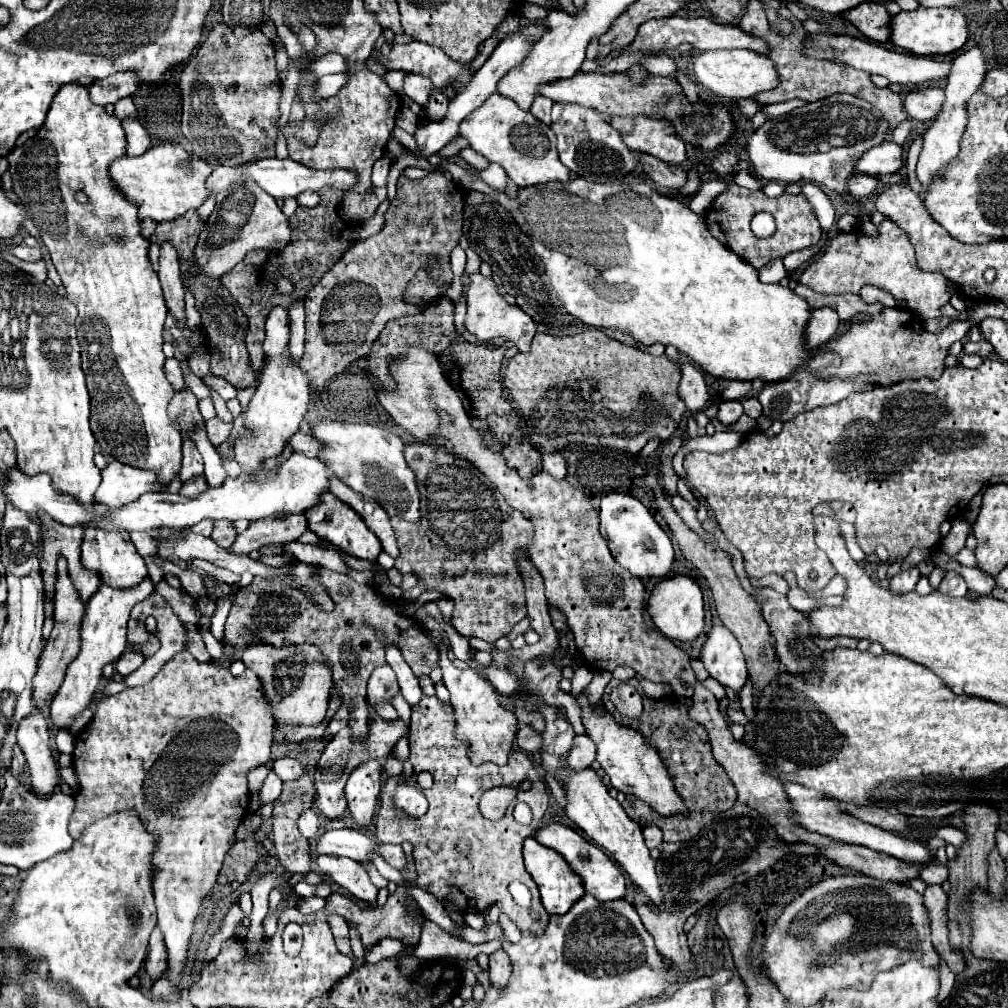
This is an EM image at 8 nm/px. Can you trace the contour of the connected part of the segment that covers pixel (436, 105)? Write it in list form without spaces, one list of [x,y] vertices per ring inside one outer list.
[[[433,89],[429,95],[429,101],[423,105],[423,111],[427,113],[429,121],[439,121],[447,113],[447,107],[449,107],[449,99],[445,97],[445,93],[439,89]]]

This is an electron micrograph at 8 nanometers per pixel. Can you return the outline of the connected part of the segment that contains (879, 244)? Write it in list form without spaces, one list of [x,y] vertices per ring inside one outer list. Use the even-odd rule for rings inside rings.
[[[883,219],[879,225],[879,235],[871,239],[871,235],[859,235],[859,231],[839,231],[829,247],[825,249],[823,257],[813,259],[803,273],[799,275],[799,283],[811,287],[817,293],[859,293],[863,285],[879,287],[887,293],[891,293],[895,299],[905,299],[909,303],[909,309],[921,315],[923,319],[939,319],[939,307],[949,303],[947,293],[947,279],[939,273],[925,273],[917,267],[915,251],[911,247],[911,241],[891,219]]]

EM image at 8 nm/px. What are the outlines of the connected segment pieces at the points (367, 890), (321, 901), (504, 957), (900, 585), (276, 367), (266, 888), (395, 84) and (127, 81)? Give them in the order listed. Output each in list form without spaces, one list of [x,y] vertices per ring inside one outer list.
[[[317,857],[315,863],[321,875],[347,889],[351,897],[365,903],[375,903],[377,887],[369,881],[369,875],[361,863],[355,863],[347,857]]]
[[[298,897],[296,901],[296,909],[302,914],[313,913],[325,906],[325,898],[321,897],[310,897],[310,898],[301,898]]]
[[[503,949],[489,955],[489,973],[491,973],[491,983],[495,987],[503,987],[509,981],[511,961],[509,961],[509,955]]]
[[[903,569],[901,573],[897,573],[893,579],[891,579],[891,583],[889,583],[889,587],[895,591],[895,593],[907,593],[907,591],[911,591],[911,589],[915,589],[915,583],[919,581],[919,571],[917,569]]]
[[[277,305],[273,307],[265,323],[265,341],[263,341],[265,363],[261,369],[261,383],[245,413],[245,427],[253,435],[245,435],[235,443],[235,459],[239,461],[245,473],[247,471],[253,473],[255,469],[259,469],[261,461],[265,461],[267,457],[279,455],[287,439],[299,431],[299,423],[307,411],[307,403],[311,395],[309,379],[289,353],[289,339],[291,339],[291,327],[289,327],[287,309]]]
[[[265,873],[253,883],[253,923],[261,923],[269,911],[269,893],[281,883],[275,873]]]
[[[387,71],[385,75],[381,75],[381,79],[395,91],[401,95],[401,87],[403,87],[403,71]]]
[[[123,71],[117,75],[109,75],[107,79],[99,79],[91,85],[91,101],[97,105],[117,103],[121,97],[133,95],[139,87],[139,75],[135,71]]]

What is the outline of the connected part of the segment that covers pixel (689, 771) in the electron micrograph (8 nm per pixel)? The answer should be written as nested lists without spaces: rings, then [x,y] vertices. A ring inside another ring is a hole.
[[[643,695],[643,703],[645,703],[645,709],[643,709],[641,717],[635,719],[635,721],[623,721],[623,725],[639,731],[643,735],[645,743],[657,749],[661,761],[665,763],[665,767],[667,767],[667,771],[669,771],[669,775],[675,783],[675,791],[679,793],[683,803],[687,803],[689,815],[659,817],[659,815],[655,815],[655,811],[651,811],[647,807],[647,803],[643,803],[643,799],[639,799],[635,795],[627,795],[621,805],[623,805],[625,813],[637,825],[655,823],[663,831],[667,843],[695,841],[697,837],[703,835],[703,831],[721,813],[725,813],[737,801],[735,787],[727,779],[723,767],[713,759],[711,743],[707,739],[707,731],[699,723],[687,719],[687,709],[691,705],[691,701],[687,697],[667,695],[667,697],[661,697],[661,699],[649,699],[649,697]]]

